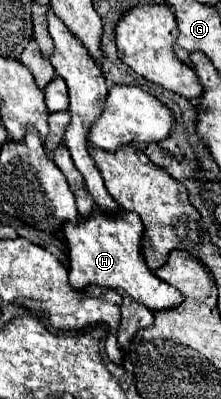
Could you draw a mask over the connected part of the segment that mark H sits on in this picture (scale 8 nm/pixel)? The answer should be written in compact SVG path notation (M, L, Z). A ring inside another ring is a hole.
M94 208L86 218L78 216L78 222L64 222L62 234L68 246L68 278L72 288L84 290L90 284L98 284L122 290L152 312L174 308L182 302L182 294L176 288L170 288L170 284L158 280L146 266L140 254L144 226L136 212L120 208L116 214L108 214Z

